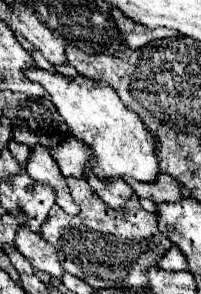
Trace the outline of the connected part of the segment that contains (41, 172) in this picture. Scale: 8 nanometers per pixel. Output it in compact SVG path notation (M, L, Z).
M32 148L30 150L30 158L20 168L32 180L52 186L54 192L56 192L56 204L62 210L66 210L68 214L76 214L80 210L80 208L76 208L76 204L74 204L74 200L70 196L70 188L66 184L66 178L62 176L58 164L54 162L54 158L50 156L50 152L46 148Z

